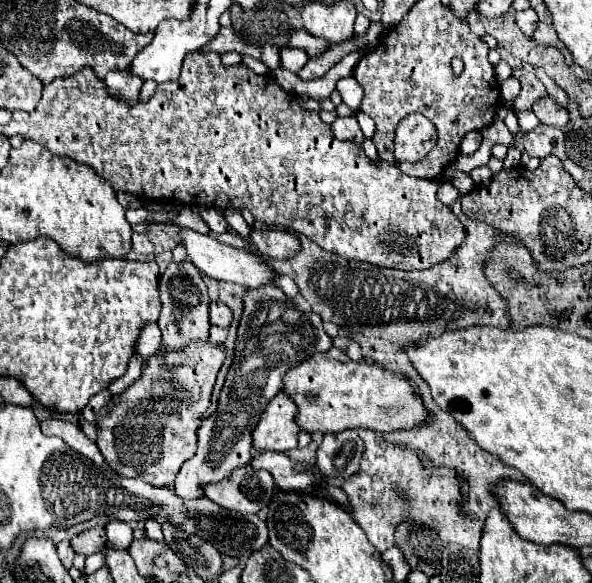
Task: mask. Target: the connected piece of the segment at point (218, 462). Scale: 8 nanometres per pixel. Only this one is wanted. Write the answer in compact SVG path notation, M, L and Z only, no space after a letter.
M266 287L266 289L254 289L254 293L246 291L244 295L244 313L240 319L240 327L238 327L238 341L236 341L236 357L234 363L228 371L222 395L220 395L220 405L218 411L208 417L206 421L202 421L200 429L198 429L198 449L196 455L186 461L186 465L182 465L174 487L176 493L182 499L198 499L204 497L204 485L210 481L222 481L226 477L230 477L230 473L234 469L246 467L252 461L254 455L254 445L252 445L252 429L256 427L260 415L264 413L268 401L282 391L284 387L284 375L294 369L296 365L300 365L302 361L306 361L308 357L312 357L316 351L328 351L332 347L332 337L326 335L326 331L322 329L322 321L316 313L306 313L300 309L300 305L296 301L292 301L290 297L286 297L282 293L282 289L278 287Z

